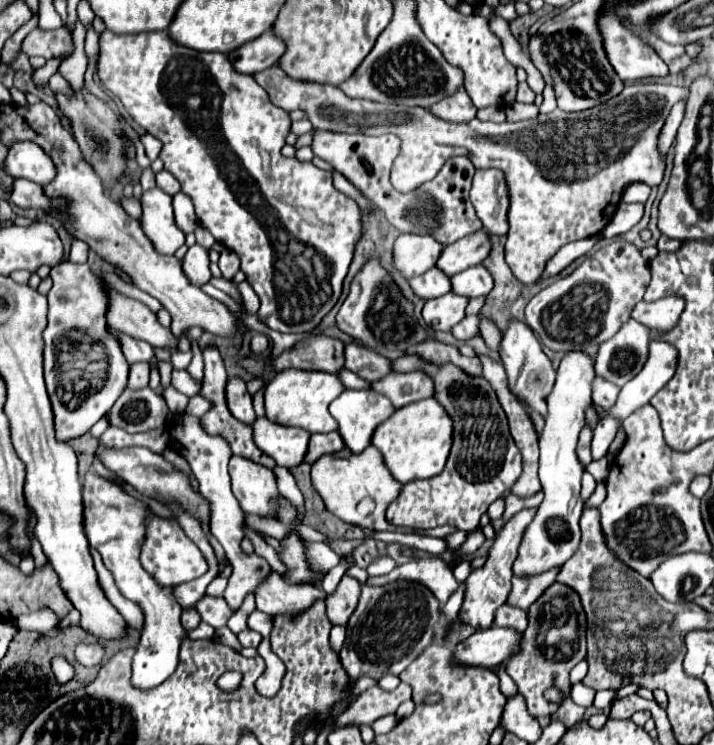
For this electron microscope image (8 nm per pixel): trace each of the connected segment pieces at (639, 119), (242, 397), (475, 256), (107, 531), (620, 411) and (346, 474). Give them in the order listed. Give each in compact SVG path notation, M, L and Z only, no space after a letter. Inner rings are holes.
M271 66L263 72L255 74L255 80L261 88L267 90L271 102L275 106L283 106L283 110L305 110L307 120L313 124L315 130L329 130L329 132L361 132L369 136L381 134L395 134L401 140L401 152L393 162L391 168L391 184L399 192L411 192L419 184L431 180L443 162L453 156L471 158L477 170L497 168L503 170L507 192L511 198L511 206L507 212L509 232L505 244L505 260L509 268L513 268L513 276L521 284L533 284L547 260L567 242L581 240L601 232L607 222L611 220L623 188L633 182L645 182L649 186L657 186L663 180L665 164L657 152L657 136L663 128L665 118L675 102L687 100L689 88L671 86L671 84L633 84L627 86L619 96L609 102L603 102L591 110L583 112L563 112L553 110L549 114L539 114L529 120L521 122L483 122L473 118L469 122L451 122L435 116L429 108L421 106L399 106L399 104L377 104L369 100L351 100L347 98L337 86L323 86L313 82L297 82L291 80L279 66Z
M239 376L227 378L225 394L227 394L227 406L229 406L231 414L241 422L251 424L255 420L255 412L253 412L253 404L251 404L251 394L247 394L245 382Z
M479 230L467 238L461 238L459 242L445 246L437 260L437 268L443 270L443 274L447 276L455 276L471 266L481 264L487 258L489 250L491 250L491 242L487 232Z
M89 474L83 482L83 526L89 546L101 554L121 594L139 604L145 614L145 628L133 656L131 684L139 690L153 690L153 686L163 684L175 672L179 648L187 638L187 630L181 626L183 608L173 598L172 588L159 586L139 564L139 550L145 540L145 506L131 498L121 486Z
M653 340L649 346L647 364L631 382L621 388L615 406L611 406L611 410L603 410L601 406L593 404L593 408L603 418L615 418L623 422L635 408L647 404L669 382L671 374L675 374L675 362L679 362L675 348L669 342Z
M367 446L363 454L353 454L347 448L335 454L325 454L321 456L313 466L311 466L311 482L317 490L317 494L323 498L327 510L335 514L337 518L369 528L369 530L387 530L387 532L414 533L422 536L445 538L445 536L456 531L453 526L441 526L427 530L408 529L393 526L385 520L385 510L393 498L399 496L401 484L395 482L395 478L389 474L387 466L383 464L381 452L375 446Z

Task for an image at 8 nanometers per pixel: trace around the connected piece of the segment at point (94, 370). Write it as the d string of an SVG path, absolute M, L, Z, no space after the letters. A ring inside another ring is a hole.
M61 262L51 268L53 288L49 290L49 324L43 330L43 362L45 362L45 380L47 392L53 404L55 414L55 434L59 438L81 436L91 430L91 426L111 410L115 400L123 394L127 386L129 364L123 358L119 338L109 332L107 326L107 310L109 310L109 288L107 284L91 272L87 264Z

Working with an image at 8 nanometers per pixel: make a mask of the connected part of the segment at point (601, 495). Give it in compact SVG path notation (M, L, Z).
M597 482L597 488L595 488L595 492L591 494L591 498L585 500L585 508L599 506L603 500L605 500L605 482Z

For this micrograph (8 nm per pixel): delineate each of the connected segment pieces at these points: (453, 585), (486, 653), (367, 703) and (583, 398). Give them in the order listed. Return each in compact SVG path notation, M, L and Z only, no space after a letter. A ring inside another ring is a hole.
M423 556L423 558L411 558L409 562L397 566L385 576L367 578L365 584L369 586L383 586L395 580L417 580L425 584L441 604L449 600L449 596L459 588L459 582L453 578L453 572L445 566L445 562L439 556Z
M491 626L475 632L453 648L455 666L499 666L519 650L521 634L511 628Z
M399 684L393 692L385 692L379 686L365 690L339 718L337 726L351 726L351 724L373 724L377 718L395 714L399 704L411 700L411 686Z
M567 352L557 368L557 382L553 392L547 398L547 416L545 426L539 432L539 480L543 484L545 498L523 534L523 542L519 546L519 556L513 564L513 572L519 576L537 574L549 570L553 566L563 566L571 554L575 554L579 546L579 516L583 510L583 500L579 496L581 490L581 474L583 466L575 456L579 430L585 426L583 410L591 406L591 380L595 376L593 360L579 352Z

